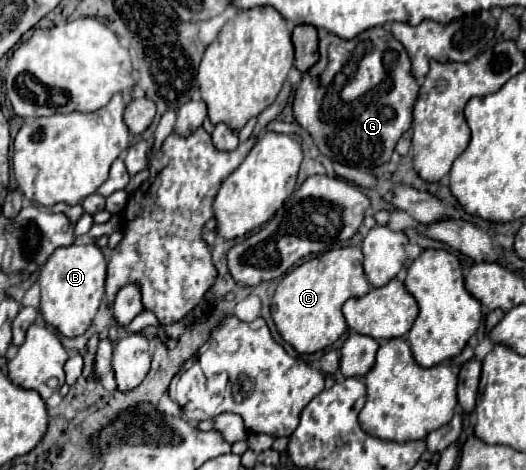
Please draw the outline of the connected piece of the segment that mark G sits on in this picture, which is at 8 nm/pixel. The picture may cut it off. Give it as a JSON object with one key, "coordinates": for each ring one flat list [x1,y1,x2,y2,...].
{"coordinates":[[372,27,358,37,344,41,334,33,320,39,320,59,304,75,294,97,294,119,312,135,318,151,330,159,358,169,374,169,390,161,394,145,412,123,412,107,418,97,418,83,412,75,412,63,404,45,386,33,384,27]]}

